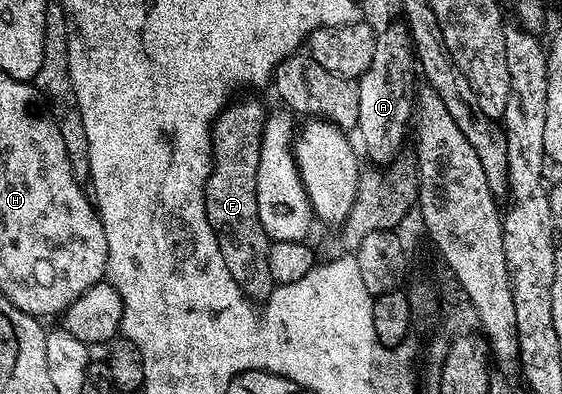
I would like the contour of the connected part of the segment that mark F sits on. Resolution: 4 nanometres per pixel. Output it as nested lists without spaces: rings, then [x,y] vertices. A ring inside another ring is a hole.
[[[236,100],[226,104],[213,121],[213,169],[205,183],[205,213],[231,278],[250,300],[264,302],[275,291],[275,285],[267,262],[271,241],[263,230],[263,222],[259,222],[255,178],[259,174],[259,146],[267,108],[257,100]]]

